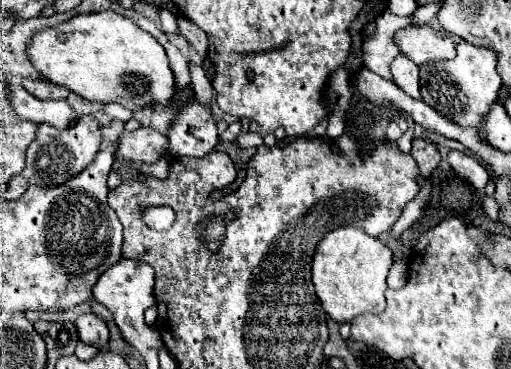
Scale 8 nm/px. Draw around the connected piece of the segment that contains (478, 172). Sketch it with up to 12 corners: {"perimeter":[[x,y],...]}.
{"perimeter":[[452,150],[448,162],[482,198],[490,180],[476,158]]}

